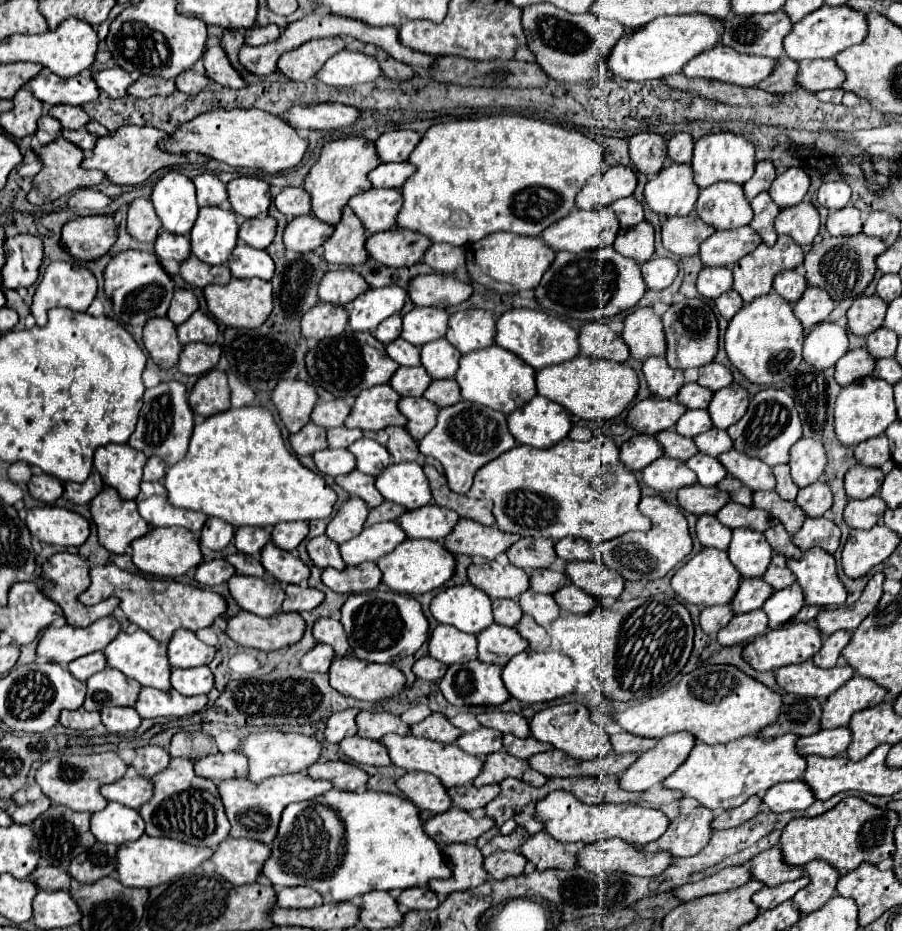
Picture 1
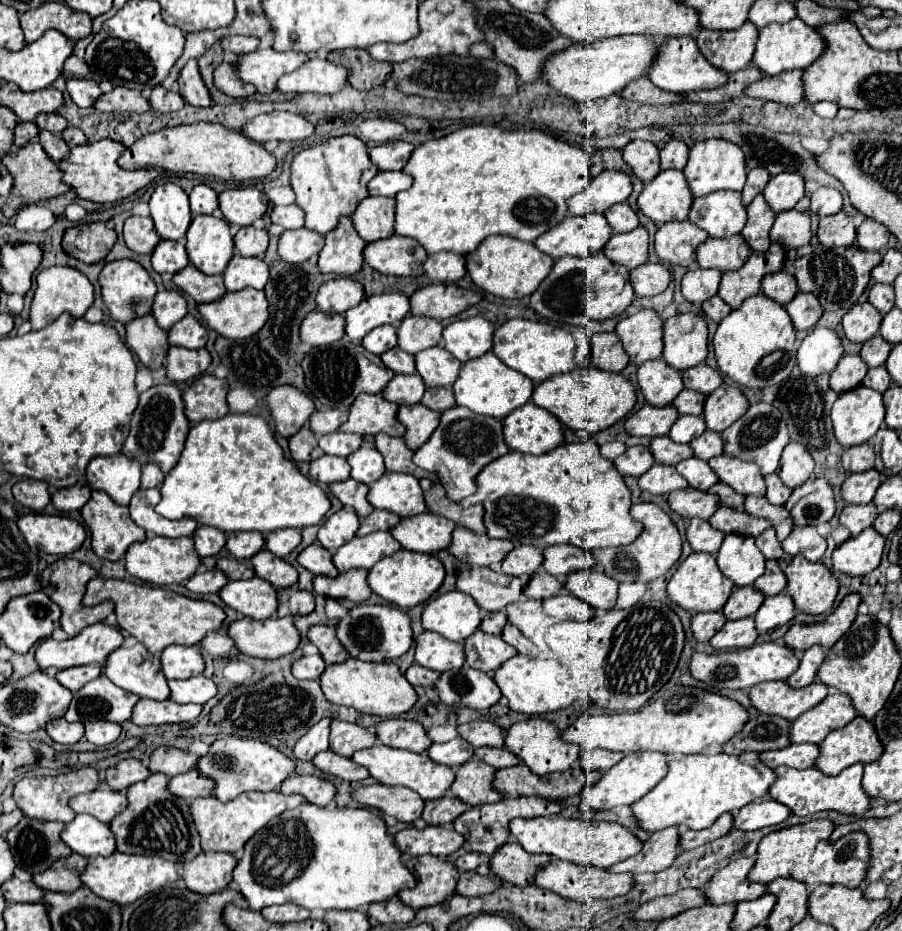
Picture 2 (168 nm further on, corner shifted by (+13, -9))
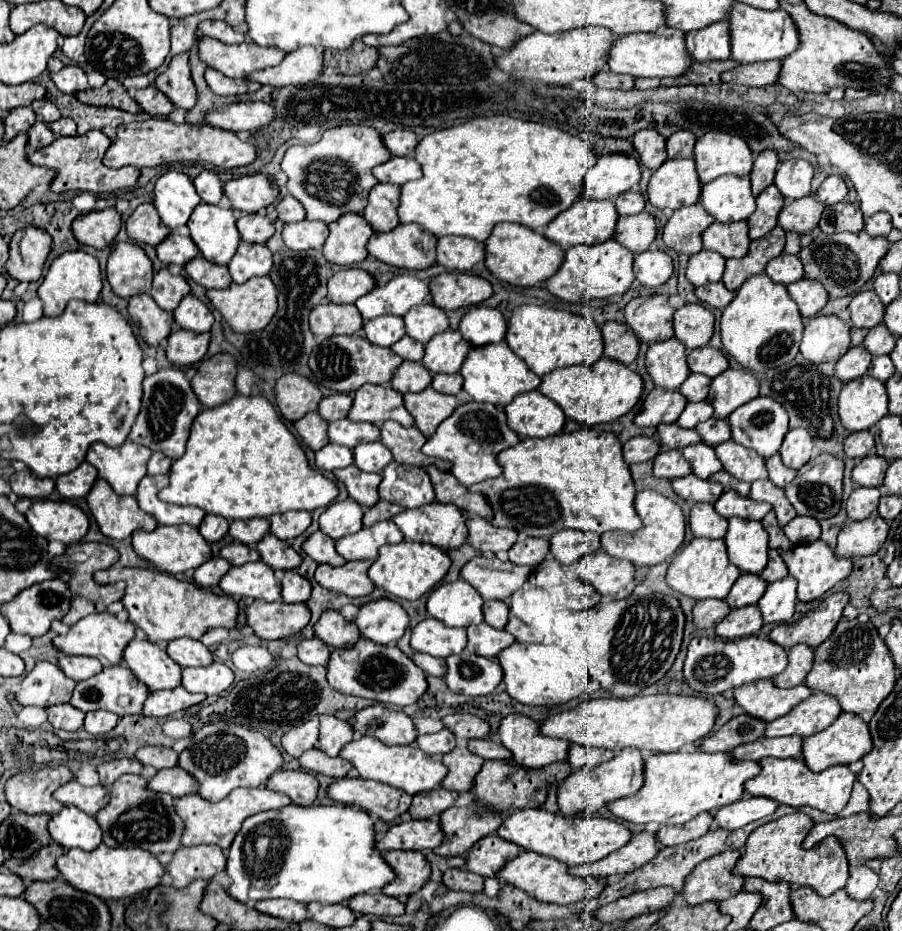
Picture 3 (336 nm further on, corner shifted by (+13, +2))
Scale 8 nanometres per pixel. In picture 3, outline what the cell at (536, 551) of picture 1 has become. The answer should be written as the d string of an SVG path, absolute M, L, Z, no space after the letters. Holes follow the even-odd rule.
M521 537L511 549L509 549L509 561L517 565L527 565L536 568L549 551L547 539L535 539L535 537Z

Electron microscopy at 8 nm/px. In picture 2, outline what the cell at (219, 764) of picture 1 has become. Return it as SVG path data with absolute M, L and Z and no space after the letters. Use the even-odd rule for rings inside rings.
M191 768L185 774L177 774L169 780L169 792L175 796L181 796L185 800L193 800L199 796L211 796L213 794L213 780L205 780L197 768Z

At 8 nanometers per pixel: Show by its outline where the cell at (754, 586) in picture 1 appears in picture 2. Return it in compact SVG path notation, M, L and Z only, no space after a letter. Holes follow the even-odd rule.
M753 586L735 588L723 608L723 614L727 620L741 620L741 618L753 616L759 610L759 604L763 600L765 600L765 596L759 590L755 590Z

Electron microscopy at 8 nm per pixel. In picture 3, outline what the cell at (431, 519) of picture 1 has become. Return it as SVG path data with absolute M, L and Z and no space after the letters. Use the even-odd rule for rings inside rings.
M433 501L425 507L405 509L393 521L407 541L431 543L443 551L459 549L467 541L467 513L455 505Z

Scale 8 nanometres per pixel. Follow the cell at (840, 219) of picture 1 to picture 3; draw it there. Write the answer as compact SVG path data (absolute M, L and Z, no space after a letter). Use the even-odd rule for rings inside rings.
M835 203L825 207L823 217L819 221L819 229L825 235L833 235L833 233L841 233L841 231L861 231L865 225L863 221L863 213L859 209L859 203Z

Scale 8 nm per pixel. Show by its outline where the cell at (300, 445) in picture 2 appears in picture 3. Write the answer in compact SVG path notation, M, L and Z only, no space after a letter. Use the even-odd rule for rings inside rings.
M313 411L313 413L307 413L303 419L299 419L295 423L295 429L307 447L311 447L313 451L319 451L321 447L325 447L329 443L327 425L329 423L325 423L321 419L321 415L317 411Z

